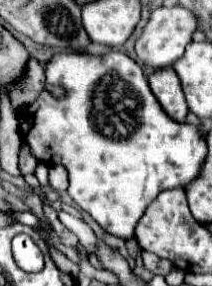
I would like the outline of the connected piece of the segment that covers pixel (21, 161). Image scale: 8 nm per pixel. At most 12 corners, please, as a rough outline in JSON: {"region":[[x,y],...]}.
{"region":[[26,146],[20,148],[18,168],[20,174],[32,174],[36,158]]}

